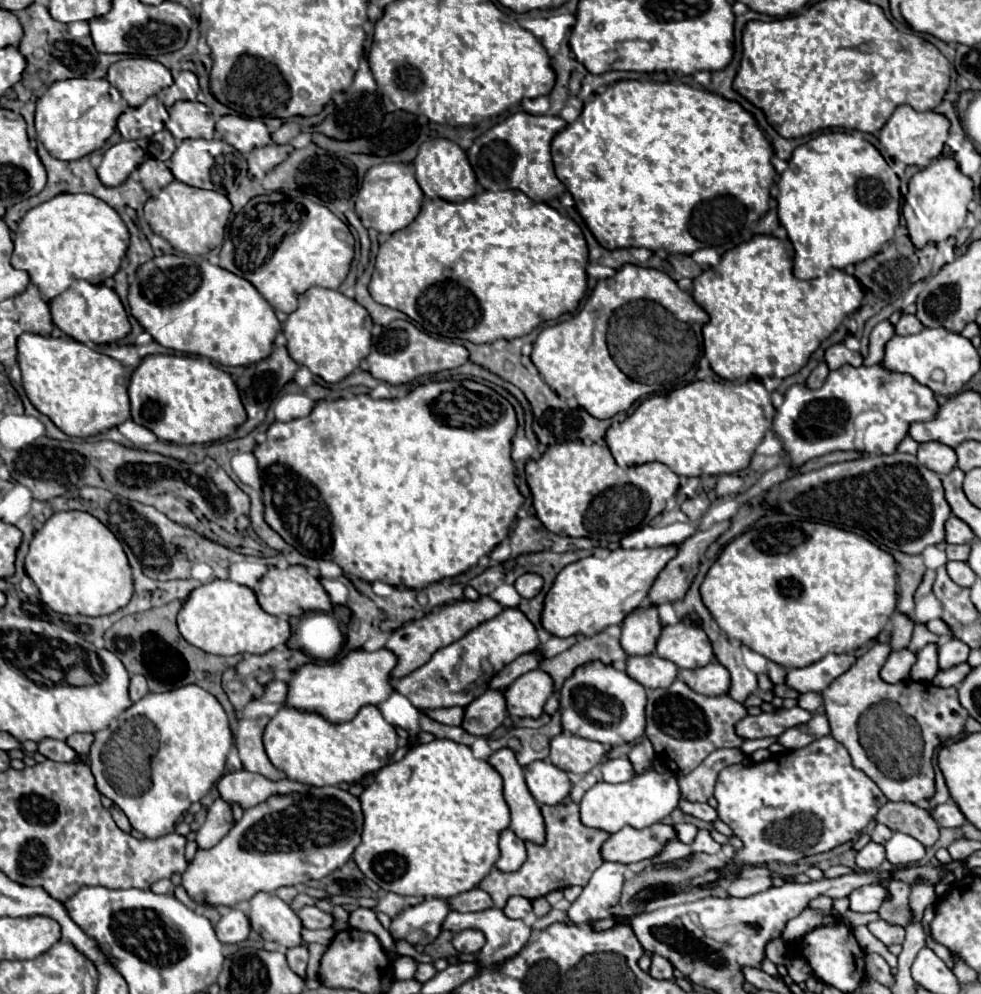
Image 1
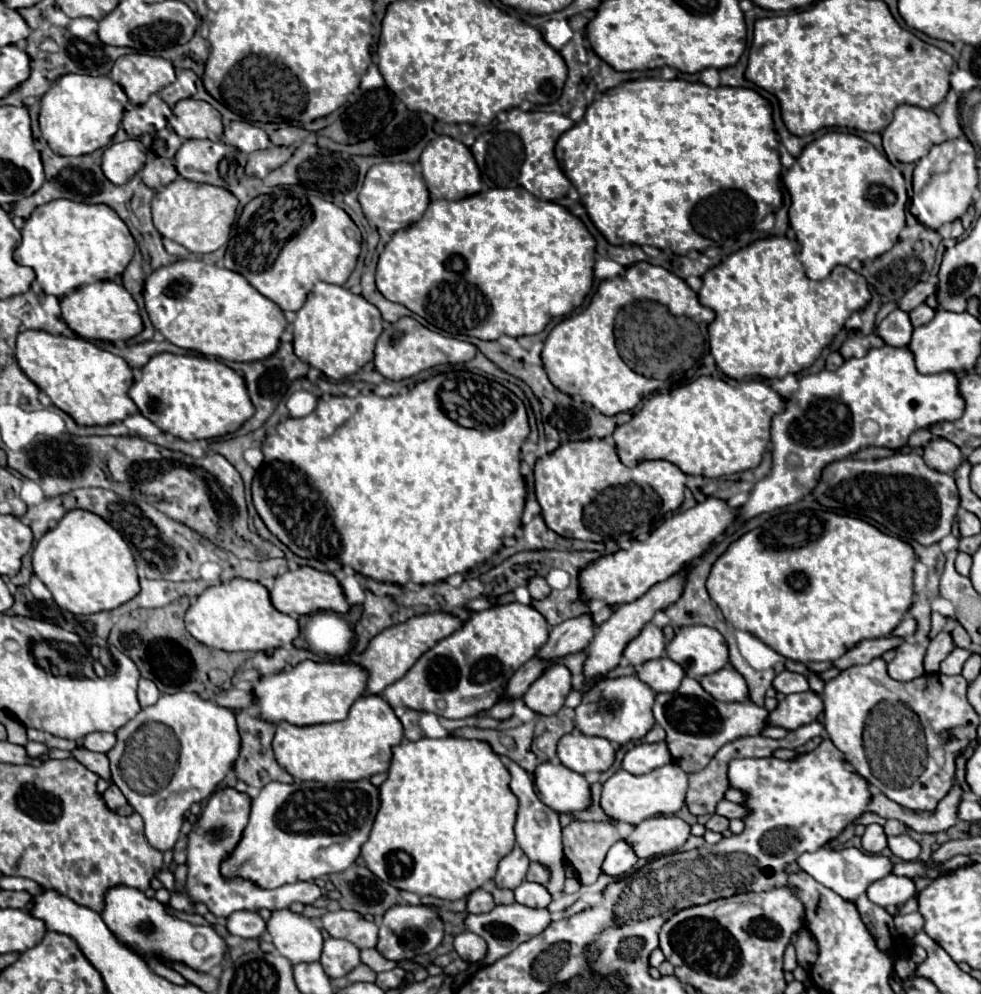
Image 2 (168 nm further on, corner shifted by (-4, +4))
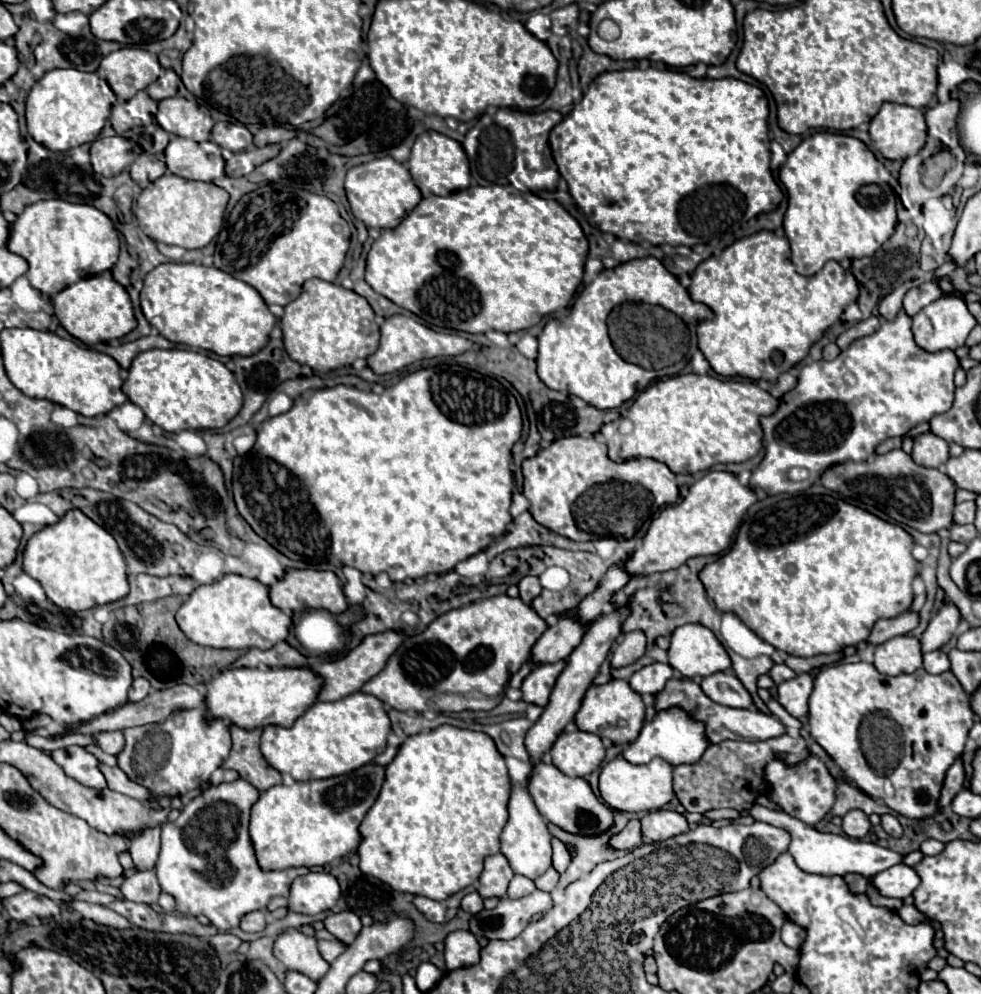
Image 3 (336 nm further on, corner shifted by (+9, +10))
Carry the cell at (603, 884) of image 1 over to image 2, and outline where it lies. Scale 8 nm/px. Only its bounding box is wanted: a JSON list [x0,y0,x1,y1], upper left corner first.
[603,839,637,877]

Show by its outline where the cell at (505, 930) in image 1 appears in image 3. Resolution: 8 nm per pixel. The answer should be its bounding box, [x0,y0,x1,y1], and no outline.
[468,891,552,941]

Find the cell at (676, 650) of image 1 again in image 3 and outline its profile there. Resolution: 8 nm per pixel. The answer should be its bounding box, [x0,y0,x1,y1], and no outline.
[668,623,730,677]

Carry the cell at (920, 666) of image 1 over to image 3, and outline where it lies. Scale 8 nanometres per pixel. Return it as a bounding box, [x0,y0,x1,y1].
[920,605,960,651]

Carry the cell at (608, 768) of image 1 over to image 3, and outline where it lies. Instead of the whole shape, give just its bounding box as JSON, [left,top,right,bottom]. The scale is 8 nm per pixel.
[622,709,708,765]

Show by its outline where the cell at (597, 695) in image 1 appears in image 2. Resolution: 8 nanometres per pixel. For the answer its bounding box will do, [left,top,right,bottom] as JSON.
[575,675,655,743]

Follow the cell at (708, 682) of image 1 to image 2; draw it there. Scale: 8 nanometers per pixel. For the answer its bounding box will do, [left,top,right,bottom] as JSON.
[699,667,749,703]

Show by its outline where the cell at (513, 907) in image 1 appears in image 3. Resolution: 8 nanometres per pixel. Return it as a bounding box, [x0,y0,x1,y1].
[508,875,536,899]

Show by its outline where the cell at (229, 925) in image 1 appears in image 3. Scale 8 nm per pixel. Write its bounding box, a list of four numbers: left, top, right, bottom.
[240,911,266,933]

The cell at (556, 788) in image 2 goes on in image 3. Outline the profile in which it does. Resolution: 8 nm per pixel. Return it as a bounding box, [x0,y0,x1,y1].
[528,763,612,835]

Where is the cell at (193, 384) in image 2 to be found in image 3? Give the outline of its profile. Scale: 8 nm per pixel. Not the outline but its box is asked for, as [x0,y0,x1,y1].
[122,349,242,433]

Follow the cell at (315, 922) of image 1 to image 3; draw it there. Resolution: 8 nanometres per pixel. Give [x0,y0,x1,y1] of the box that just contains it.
[324,911,362,945]

